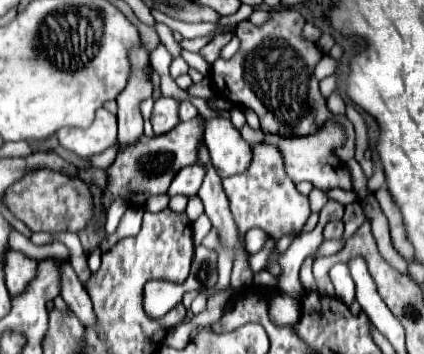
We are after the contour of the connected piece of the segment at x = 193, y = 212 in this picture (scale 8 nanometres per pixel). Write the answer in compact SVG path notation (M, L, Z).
M197 195L189 197L189 205L187 205L187 217L189 217L191 221L195 221L195 219L197 219L201 213L203 213L203 203L201 203L201 199L199 199Z

